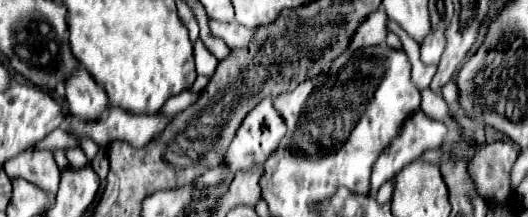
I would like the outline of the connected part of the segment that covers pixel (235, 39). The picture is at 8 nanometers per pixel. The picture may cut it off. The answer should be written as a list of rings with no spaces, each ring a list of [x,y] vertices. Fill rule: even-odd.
[[[211,21],[211,31],[213,35],[225,39],[225,43],[233,49],[233,47],[243,47],[245,43],[249,43],[249,39],[253,37],[255,31],[251,29],[245,29],[245,27],[239,27],[239,23],[219,23],[219,21]]]

